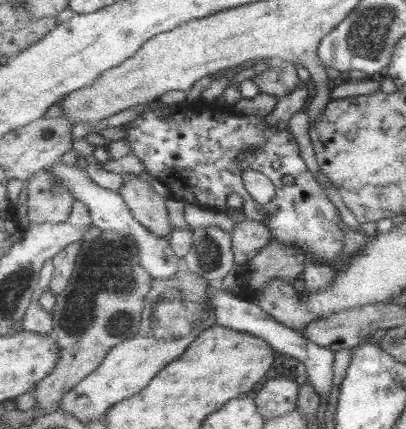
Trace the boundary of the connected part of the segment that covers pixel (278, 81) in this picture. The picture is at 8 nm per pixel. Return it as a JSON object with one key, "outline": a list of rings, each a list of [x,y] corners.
{"outline":[[[278,62],[252,79],[262,93],[285,97],[292,94],[302,83],[298,66],[293,62]]]}

